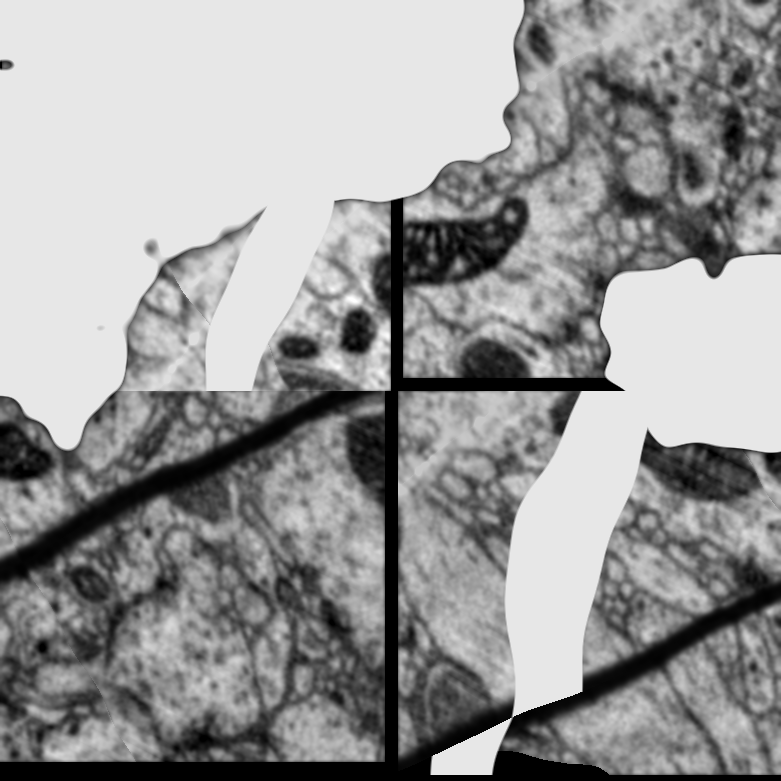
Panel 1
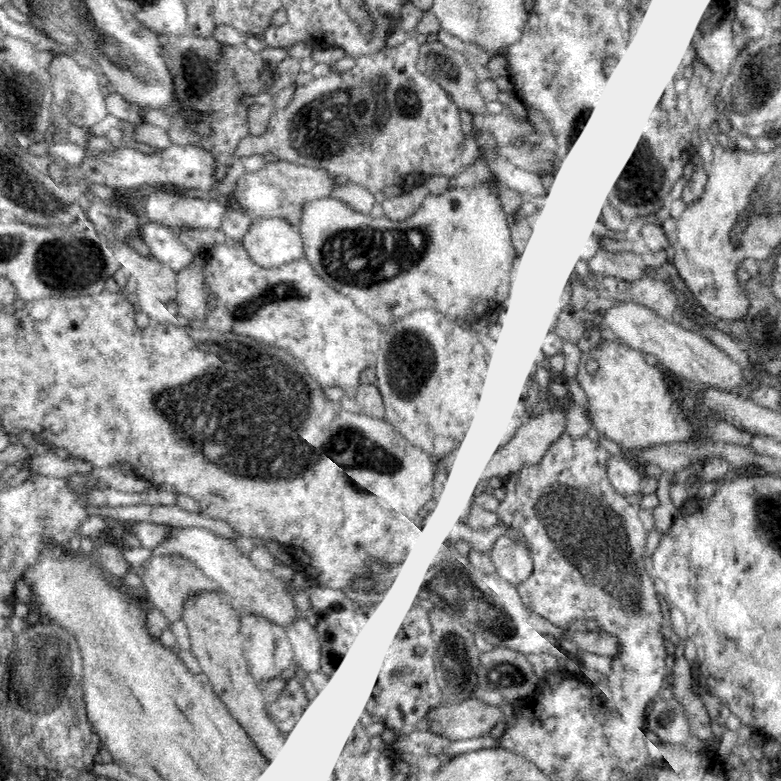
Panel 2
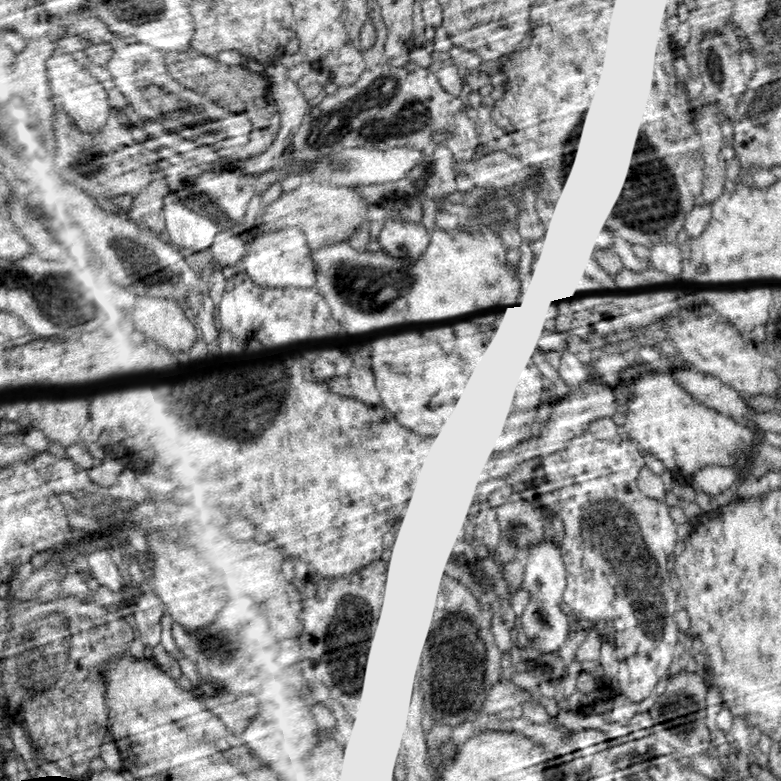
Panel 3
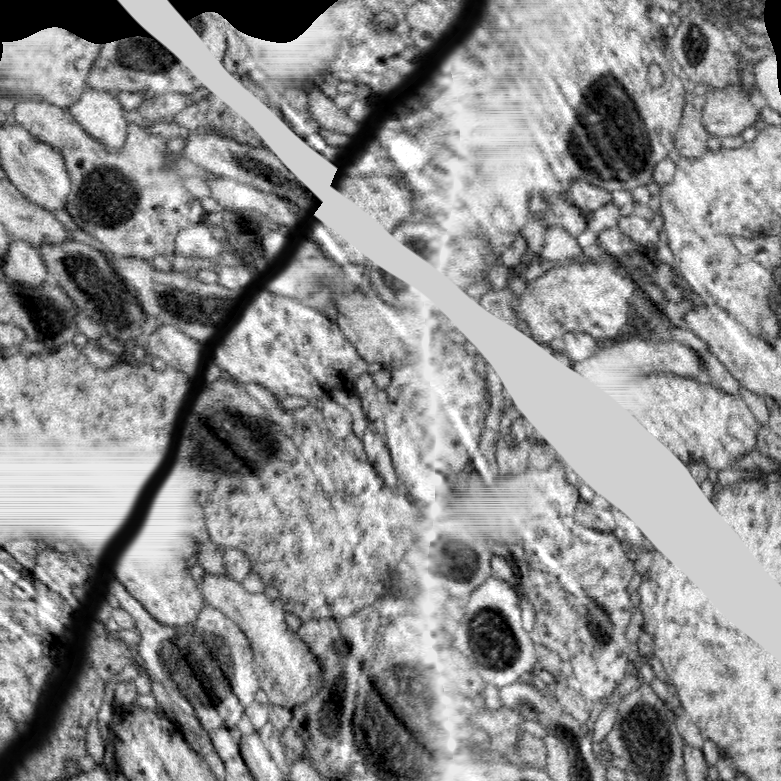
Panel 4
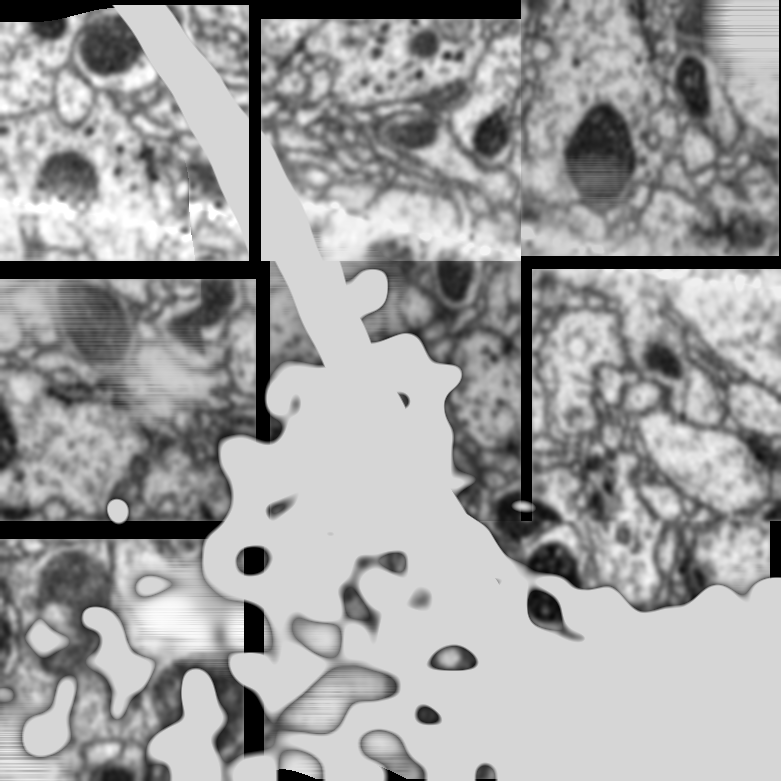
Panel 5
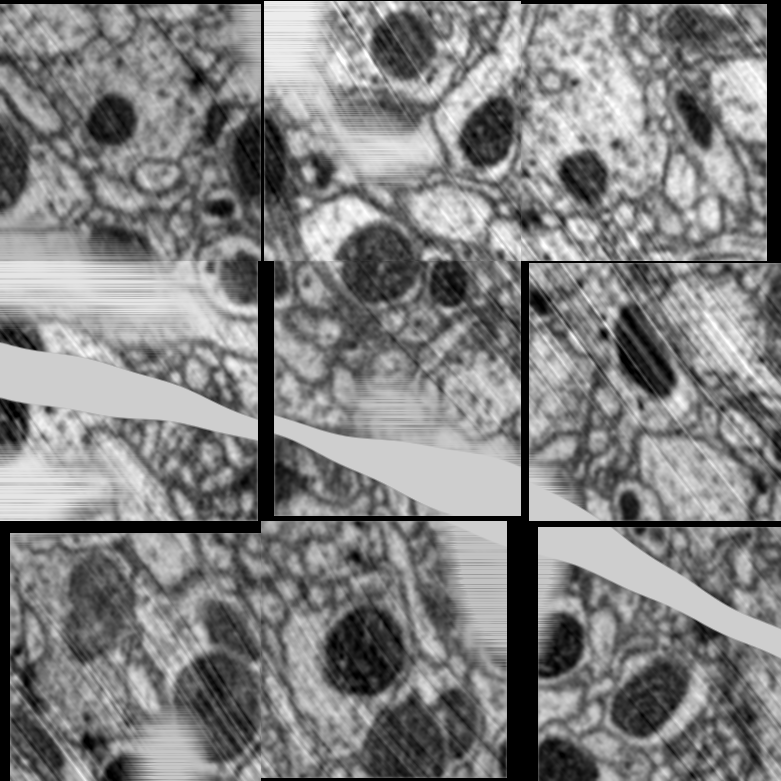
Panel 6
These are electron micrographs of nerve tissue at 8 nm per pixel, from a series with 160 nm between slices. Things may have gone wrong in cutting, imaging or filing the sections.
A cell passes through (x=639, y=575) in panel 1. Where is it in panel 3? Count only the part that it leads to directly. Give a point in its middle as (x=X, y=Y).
(x=256, y=568)

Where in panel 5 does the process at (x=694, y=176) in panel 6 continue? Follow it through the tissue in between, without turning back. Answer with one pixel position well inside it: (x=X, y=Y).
(x=698, y=149)

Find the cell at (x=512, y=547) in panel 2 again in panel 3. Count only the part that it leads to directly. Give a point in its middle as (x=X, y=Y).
(x=544, y=619)

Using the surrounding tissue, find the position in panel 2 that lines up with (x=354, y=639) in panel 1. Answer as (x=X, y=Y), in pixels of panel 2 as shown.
(x=729, y=683)

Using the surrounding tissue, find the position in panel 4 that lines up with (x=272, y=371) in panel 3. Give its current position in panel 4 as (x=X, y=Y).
(x=289, y=426)

